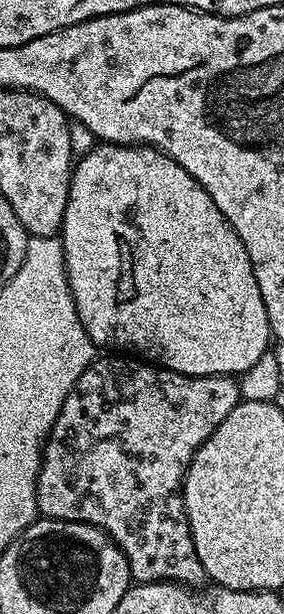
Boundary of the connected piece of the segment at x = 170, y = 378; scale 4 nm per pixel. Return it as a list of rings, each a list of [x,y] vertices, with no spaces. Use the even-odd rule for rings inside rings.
[[[128,355],[116,356],[120,357],[97,356],[92,364],[86,367],[86,371],[82,371],[70,395],[66,395],[58,411],[58,419],[48,433],[48,440],[44,442],[40,459],[40,474],[36,480],[37,510],[45,518],[54,521],[81,521],[107,533],[113,543],[126,555],[133,582],[174,581],[178,585],[199,586],[199,581],[203,582],[205,575],[202,563],[198,559],[198,551],[194,551],[194,539],[190,535],[190,523],[184,510],[184,476],[198,447],[202,447],[202,443],[206,443],[206,439],[214,435],[218,423],[222,423],[222,419],[226,419],[226,415],[230,415],[230,411],[234,411],[236,404],[241,401],[240,382],[236,377],[219,377],[218,375],[187,377],[178,371],[162,369]]]

